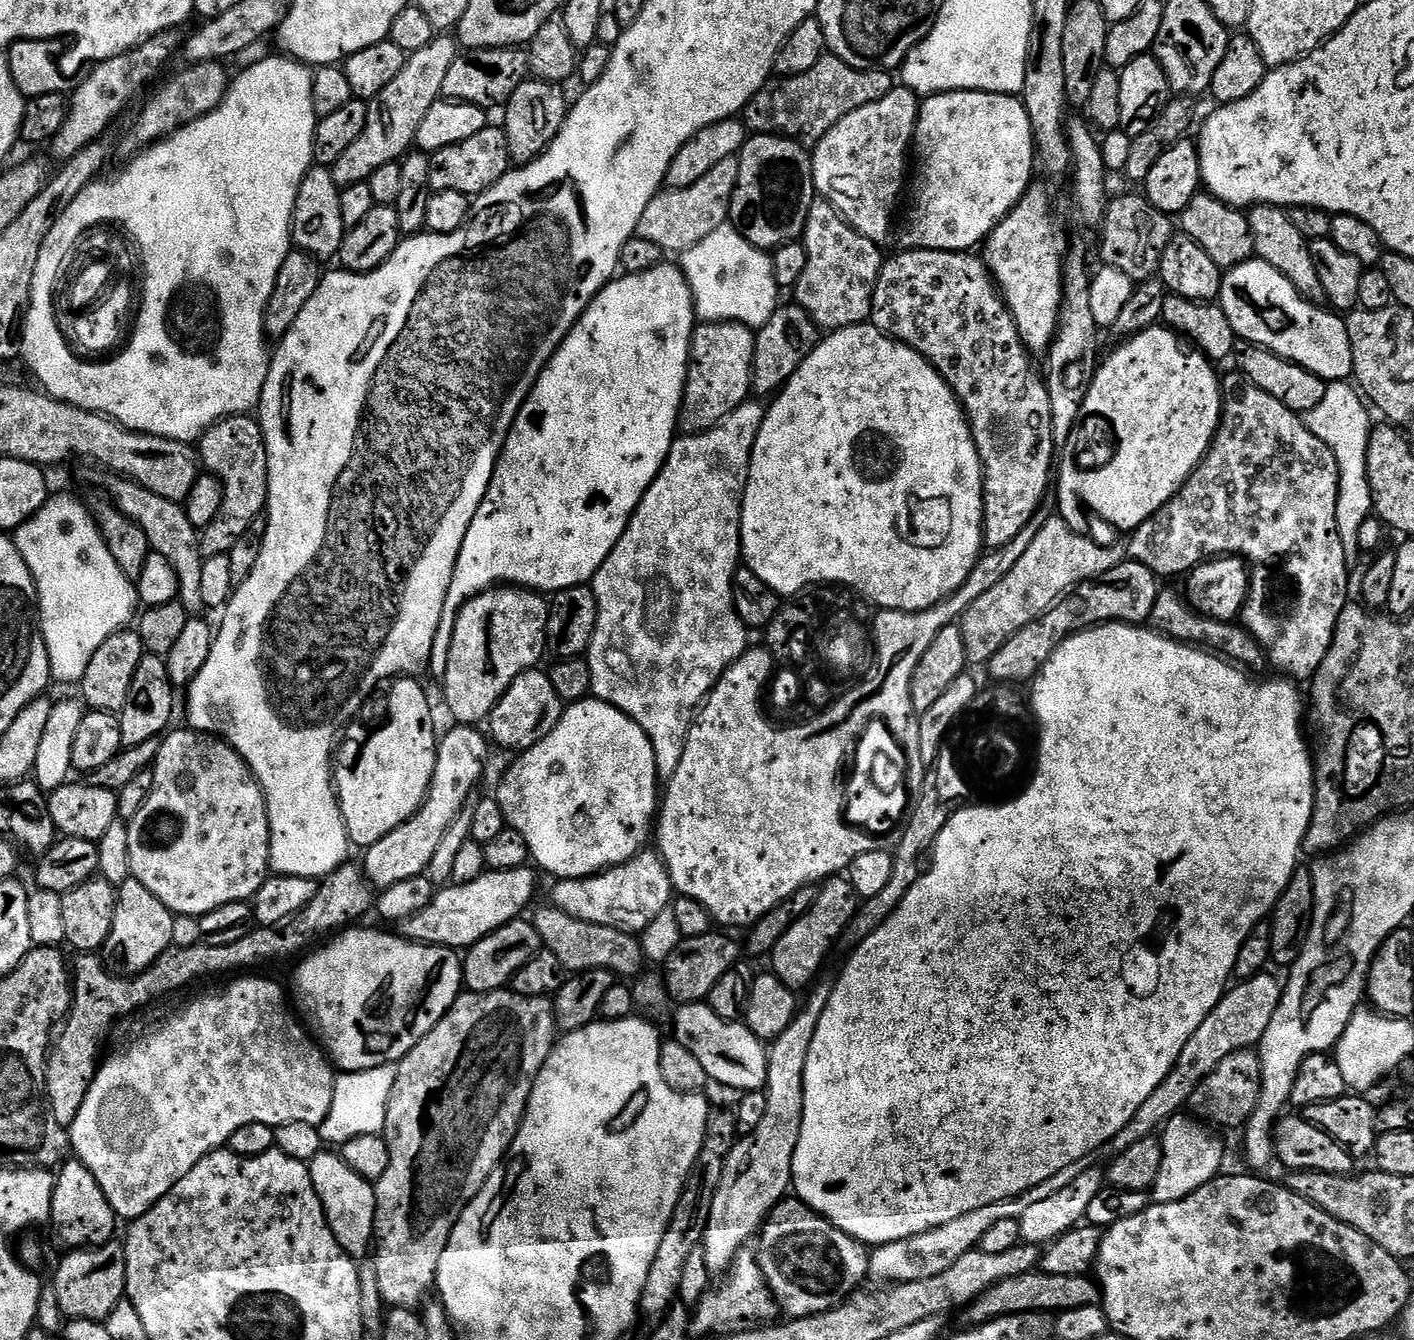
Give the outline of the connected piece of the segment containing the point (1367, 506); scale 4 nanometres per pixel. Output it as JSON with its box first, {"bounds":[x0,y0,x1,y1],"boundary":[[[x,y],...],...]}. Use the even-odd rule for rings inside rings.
{"bounds":[1302,383,1374,570],"boundary":[[[1329,383],[1326,394],[1314,410],[1303,413],[1302,419],[1305,426],[1334,454],[1338,462],[1338,474],[1340,475],[1340,489],[1338,490],[1338,534],[1342,538],[1342,550],[1346,554],[1346,562],[1349,569],[1356,570],[1361,567],[1362,553],[1358,542],[1358,530],[1362,530],[1362,522],[1366,522],[1373,515],[1372,491],[1366,472],[1366,458],[1368,443],[1372,437],[1374,421],[1368,417],[1369,405],[1365,397],[1351,383]],[[1360,564],[1360,565],[1359,565]]]}

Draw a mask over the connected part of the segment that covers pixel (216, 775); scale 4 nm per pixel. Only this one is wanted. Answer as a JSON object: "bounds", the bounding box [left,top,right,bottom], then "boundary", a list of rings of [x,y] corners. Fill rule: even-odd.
{"bounds":[127,731,270,918],"boundary":[[[169,731],[159,741],[151,769],[154,786],[138,814],[127,821],[130,870],[131,879],[142,882],[173,914],[199,918],[227,904],[251,901],[264,885],[270,875],[270,822],[260,783],[227,740],[207,732],[183,731]]]}

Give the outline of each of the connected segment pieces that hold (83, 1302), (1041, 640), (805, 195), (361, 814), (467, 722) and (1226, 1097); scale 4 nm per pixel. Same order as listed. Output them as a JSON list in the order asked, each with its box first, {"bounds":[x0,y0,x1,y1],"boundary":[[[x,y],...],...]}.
[{"bounds":[54,1238,126,1321],"boundary":[[[113,1238],[97,1248],[72,1250],[67,1255],[56,1268],[54,1287],[58,1306],[62,1306],[65,1317],[72,1320],[107,1321],[114,1306],[118,1306],[118,1302],[126,1296],[126,1250],[123,1243]]]},{"bounds":[986,559,1162,685],"boundary":[[[1125,559],[1123,564],[1114,566],[1114,570],[1106,570],[1106,574],[1082,582],[1067,596],[1057,600],[1054,607],[1030,622],[1030,626],[1018,630],[1018,634],[1014,634],[1014,638],[1010,638],[1006,646],[1002,646],[1002,650],[988,660],[986,671],[993,676],[993,681],[1001,684],[1027,685],[1039,676],[1060,643],[1076,633],[1087,632],[1090,628],[1109,622],[1140,626],[1151,621],[1154,602],[1160,591],[1162,584],[1156,573],[1137,560]]]},{"bounds":[730,134,818,250],"boundary":[[[779,134],[749,135],[740,151],[738,186],[734,190],[730,223],[754,247],[775,250],[804,235],[810,206],[818,193],[812,177],[812,157],[805,145]]]},{"bounds":[335,679,438,850],"boundary":[[[397,679],[388,696],[388,721],[356,753],[341,747],[335,757],[336,797],[340,799],[348,839],[360,850],[386,838],[386,834],[415,816],[428,797],[436,765],[438,731],[432,721],[432,704],[418,681]]]},{"bounds":[444,586,549,726],"boundary":[[[497,586],[487,592],[472,596],[460,607],[454,622],[454,634],[448,651],[444,684],[444,704],[460,726],[480,726],[491,716],[494,706],[506,694],[514,678],[523,672],[531,672],[543,656],[546,656],[548,639],[549,601],[539,592],[530,588]]]},{"bounds":[1188,1049,1261,1129],"boundary":[[[1251,1049],[1235,1052],[1224,1058],[1219,1066],[1196,1088],[1188,1103],[1193,1117],[1205,1125],[1220,1128],[1241,1129],[1248,1123],[1250,1114],[1257,1108],[1261,1096],[1261,1062]]]}]

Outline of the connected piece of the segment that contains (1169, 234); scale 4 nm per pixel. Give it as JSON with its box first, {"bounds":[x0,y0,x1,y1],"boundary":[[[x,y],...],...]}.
{"bounds":[1100,194,1174,282],"boundary":[[[1143,194],[1120,196],[1107,201],[1100,230],[1103,263],[1114,270],[1122,270],[1133,282],[1139,282],[1151,280],[1159,273],[1162,254],[1166,254],[1166,246],[1170,246],[1174,235],[1174,220],[1169,213],[1159,212]]]}

